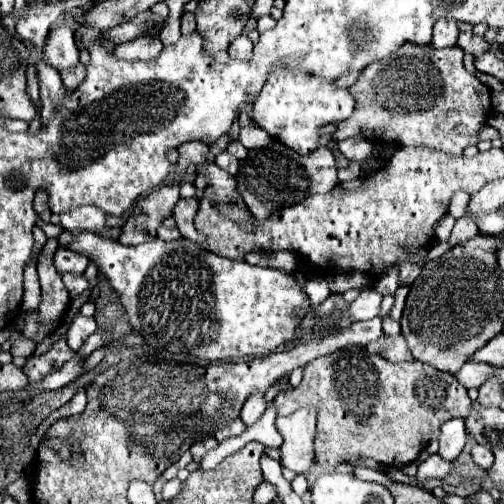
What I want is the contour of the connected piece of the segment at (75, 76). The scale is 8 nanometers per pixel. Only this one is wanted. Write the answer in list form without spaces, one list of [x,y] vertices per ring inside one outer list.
[[[77,64],[71,72],[61,72],[61,80],[65,84],[65,90],[73,92],[85,78],[85,66],[83,64]]]

